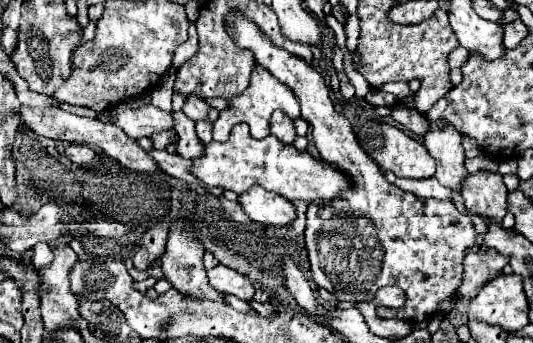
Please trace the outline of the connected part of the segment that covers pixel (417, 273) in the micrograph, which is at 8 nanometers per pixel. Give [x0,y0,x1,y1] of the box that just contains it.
[228,16,476,324]

